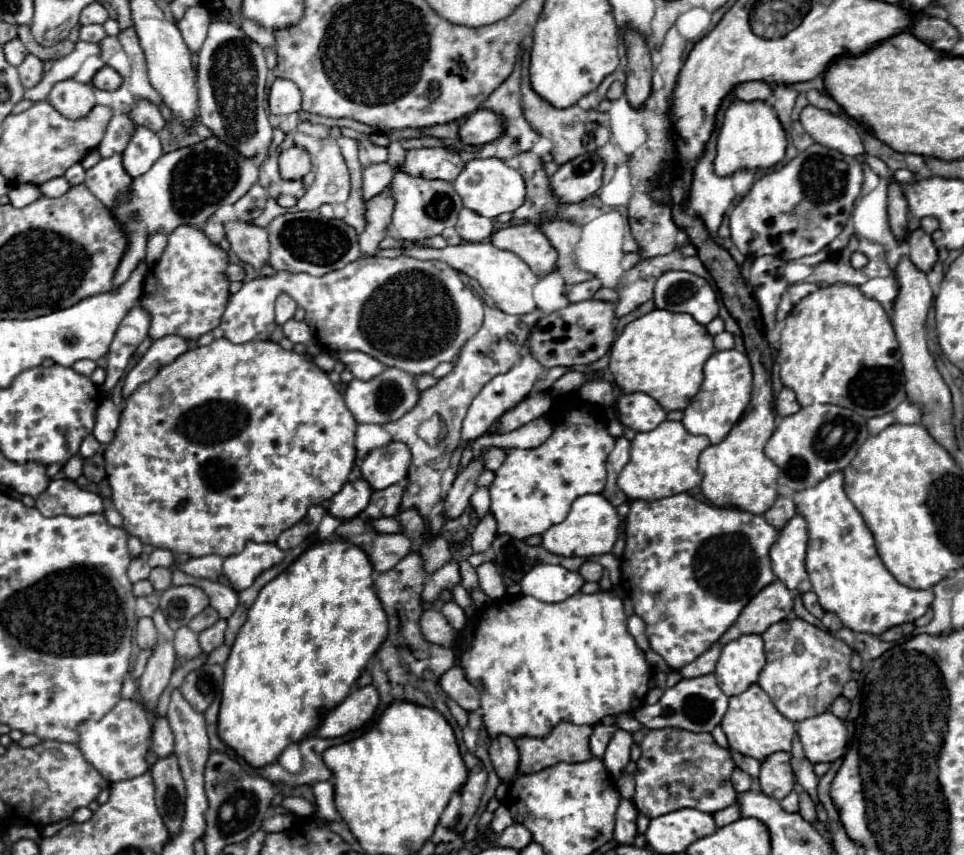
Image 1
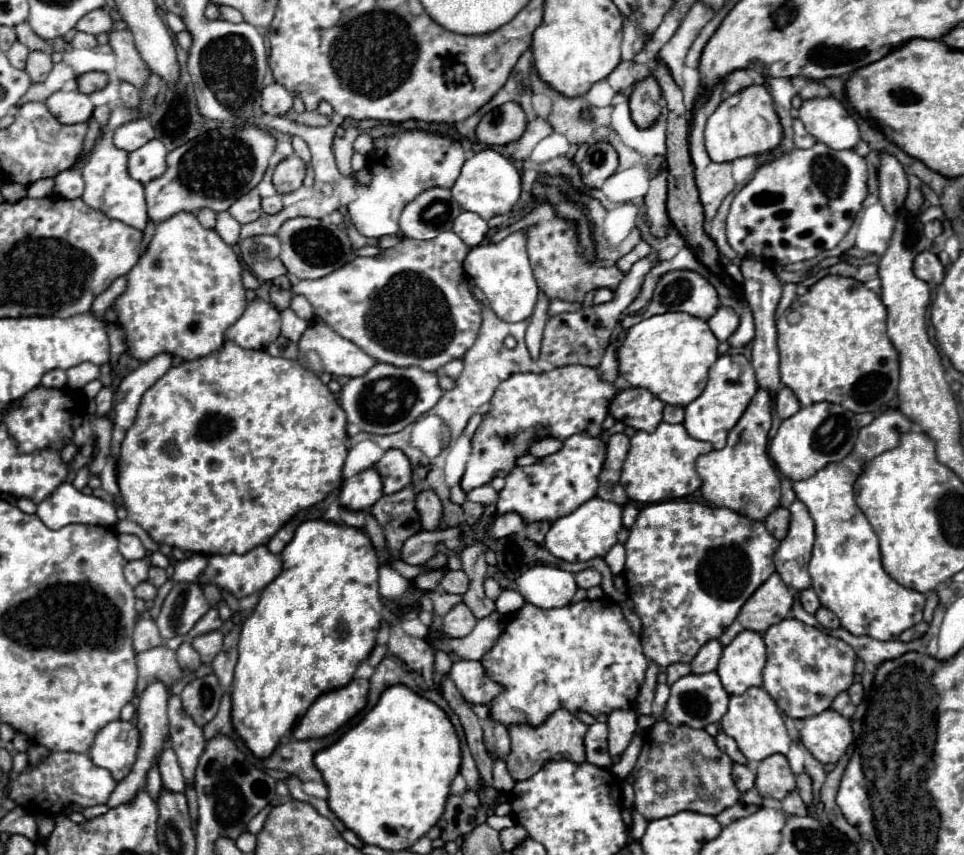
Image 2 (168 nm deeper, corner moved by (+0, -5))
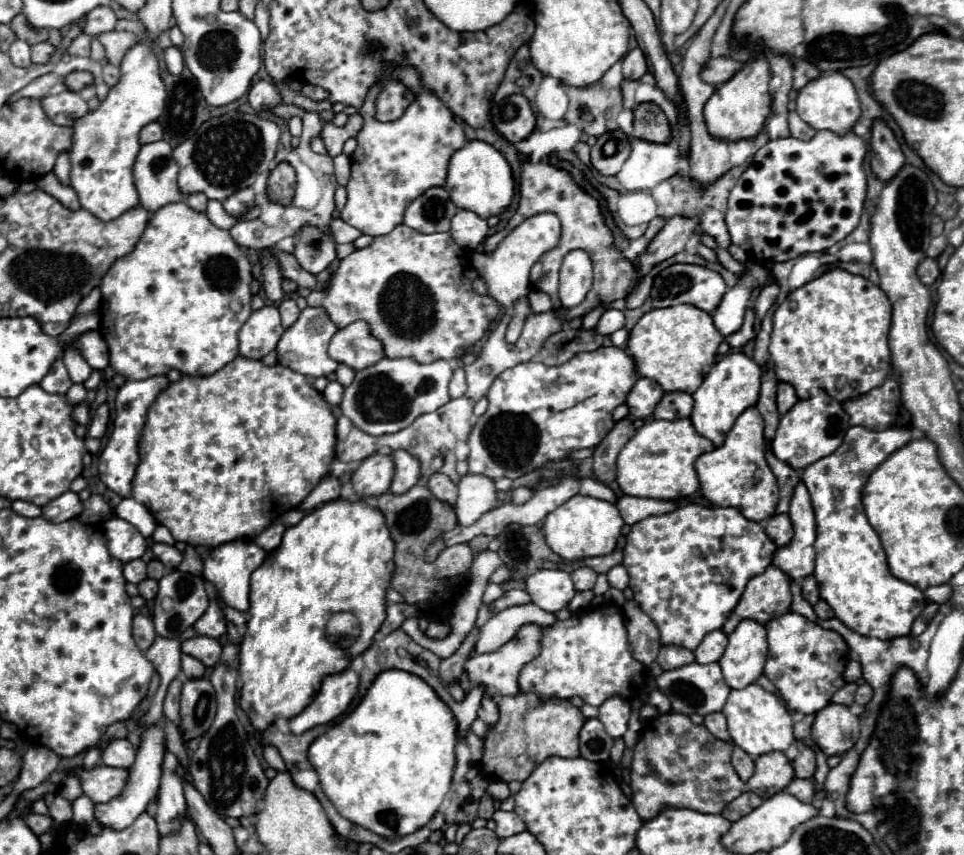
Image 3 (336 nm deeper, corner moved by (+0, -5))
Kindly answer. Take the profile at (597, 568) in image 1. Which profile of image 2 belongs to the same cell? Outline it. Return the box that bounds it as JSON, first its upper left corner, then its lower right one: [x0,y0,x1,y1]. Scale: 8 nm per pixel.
[575,569,601,589]

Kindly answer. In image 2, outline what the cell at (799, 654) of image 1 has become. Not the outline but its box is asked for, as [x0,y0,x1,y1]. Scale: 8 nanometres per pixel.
[763,619,855,719]

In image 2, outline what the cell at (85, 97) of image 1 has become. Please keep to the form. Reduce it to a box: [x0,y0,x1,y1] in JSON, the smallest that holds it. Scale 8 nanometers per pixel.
[45,91,93,123]

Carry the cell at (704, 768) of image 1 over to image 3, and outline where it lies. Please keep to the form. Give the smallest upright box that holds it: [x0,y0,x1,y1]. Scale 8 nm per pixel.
[631,713,745,821]

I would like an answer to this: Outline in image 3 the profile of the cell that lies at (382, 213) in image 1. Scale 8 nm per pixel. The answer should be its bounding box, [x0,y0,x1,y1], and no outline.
[341,65,467,235]

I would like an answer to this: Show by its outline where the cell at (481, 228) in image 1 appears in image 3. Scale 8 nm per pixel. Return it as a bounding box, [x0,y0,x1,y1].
[449,209,487,249]

